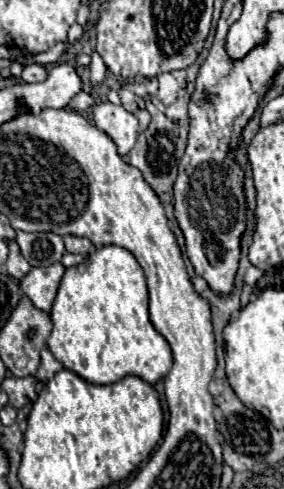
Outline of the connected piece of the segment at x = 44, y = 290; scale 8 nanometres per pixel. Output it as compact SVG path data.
M60 263L50 267L36 267L20 281L20 289L36 309L48 313L56 299L56 291L62 275L64 275L64 267Z

